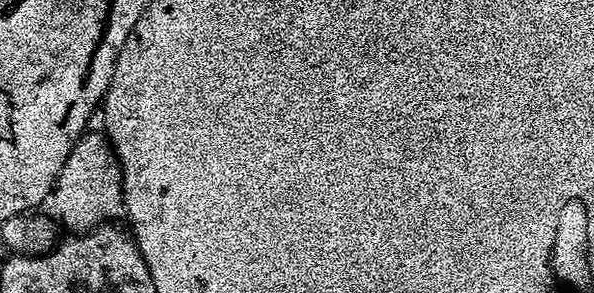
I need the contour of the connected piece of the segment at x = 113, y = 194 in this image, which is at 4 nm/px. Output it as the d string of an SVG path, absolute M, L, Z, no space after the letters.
M85 135L76 140L72 154L66 163L62 163L62 171L58 171L58 179L52 188L50 205L56 208L55 220L72 235L91 233L100 225L115 222L115 217L124 213L126 186L120 164L107 136L99 136Z

